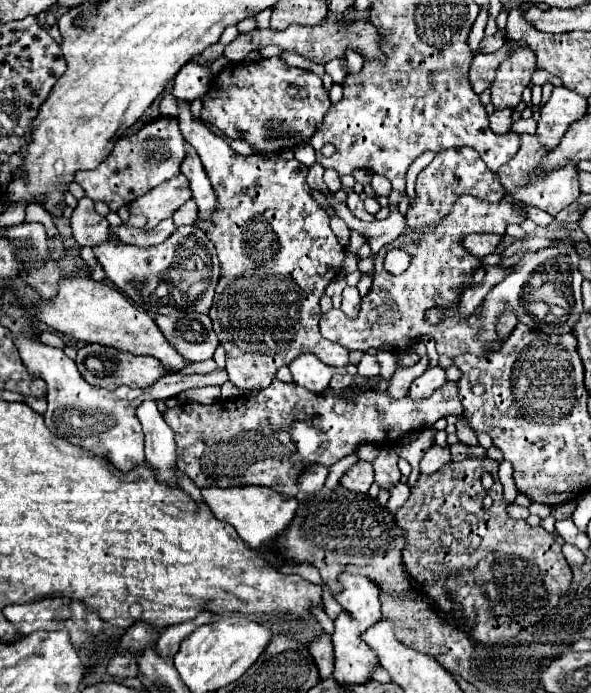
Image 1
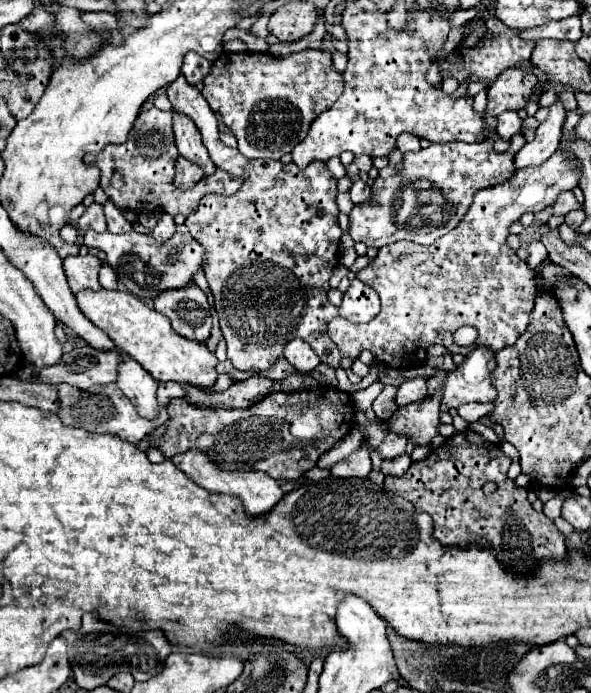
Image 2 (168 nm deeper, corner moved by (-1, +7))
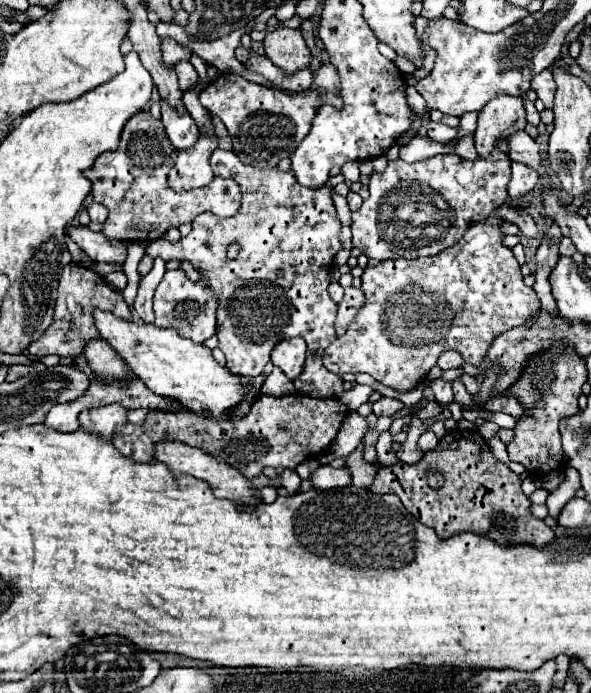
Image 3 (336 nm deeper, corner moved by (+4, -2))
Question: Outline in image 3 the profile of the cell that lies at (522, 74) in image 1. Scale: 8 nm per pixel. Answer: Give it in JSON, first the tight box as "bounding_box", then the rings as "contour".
{"bounding_box":[475,94,525,156],"contour":[[[499,94],[481,112],[475,130],[475,148],[479,156],[487,156],[499,138],[507,138],[515,130],[523,130],[525,108],[521,96]]]}

